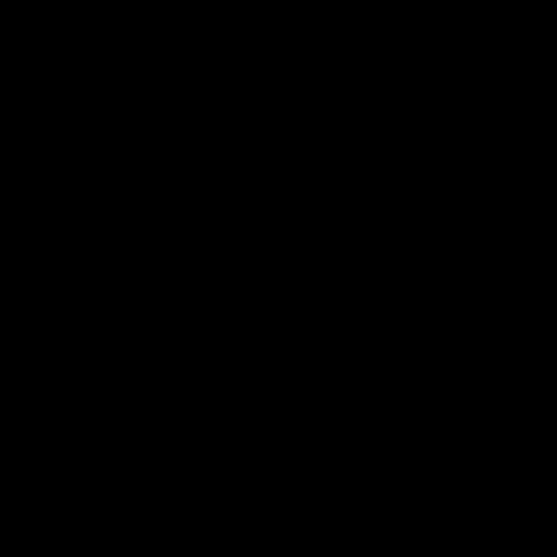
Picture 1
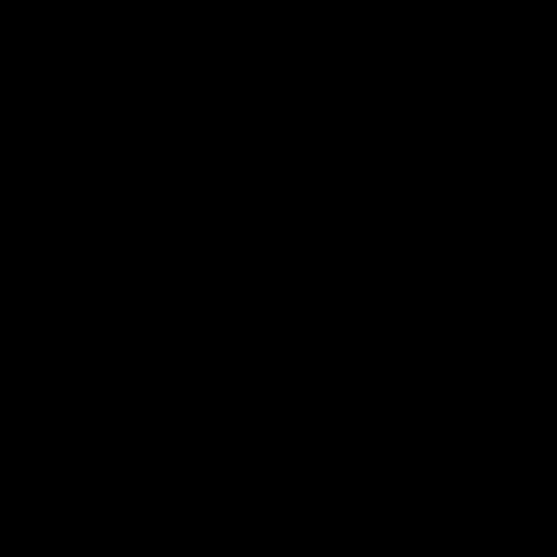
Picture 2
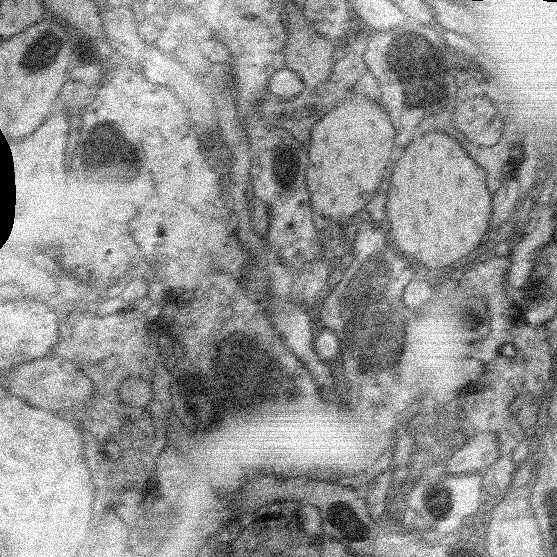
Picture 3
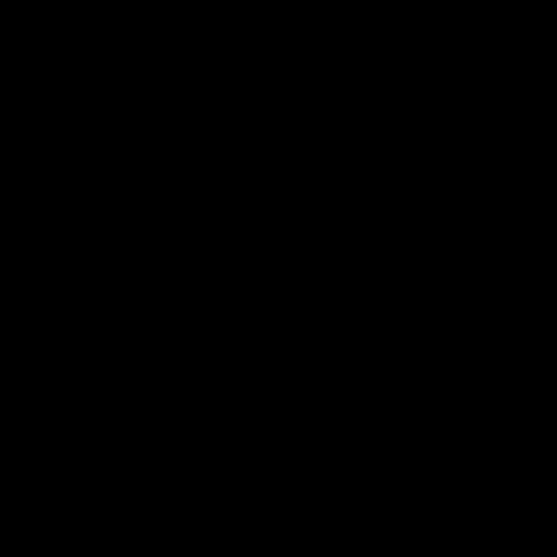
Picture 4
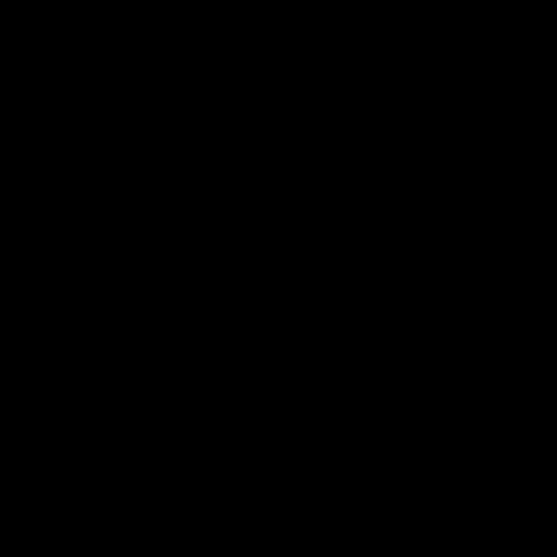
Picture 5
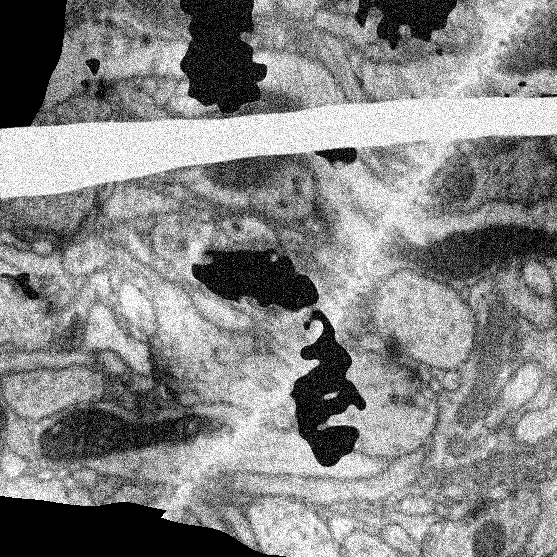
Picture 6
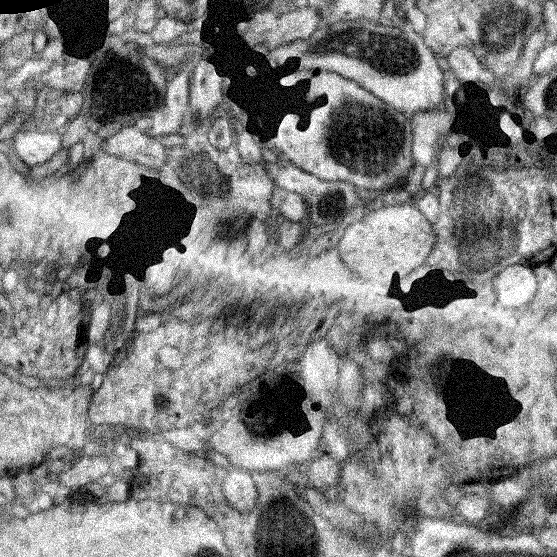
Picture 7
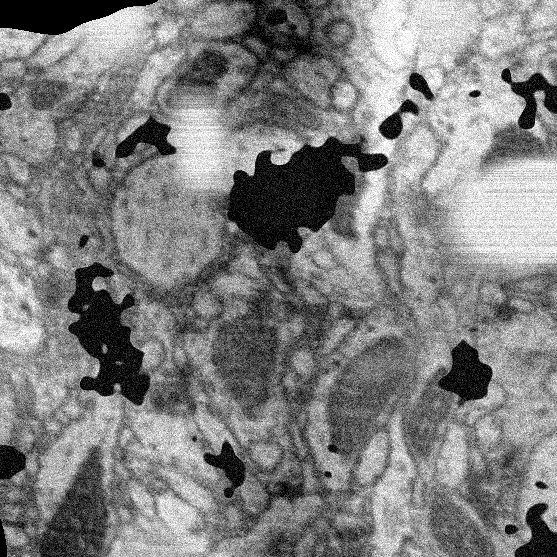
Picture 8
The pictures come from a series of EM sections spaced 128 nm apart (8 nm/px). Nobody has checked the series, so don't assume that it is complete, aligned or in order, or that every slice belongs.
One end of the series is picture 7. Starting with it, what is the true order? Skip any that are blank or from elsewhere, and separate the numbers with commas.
7, 6, 8, 3

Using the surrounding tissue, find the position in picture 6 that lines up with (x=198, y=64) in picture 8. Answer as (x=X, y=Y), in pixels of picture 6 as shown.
(x=529, y=405)

